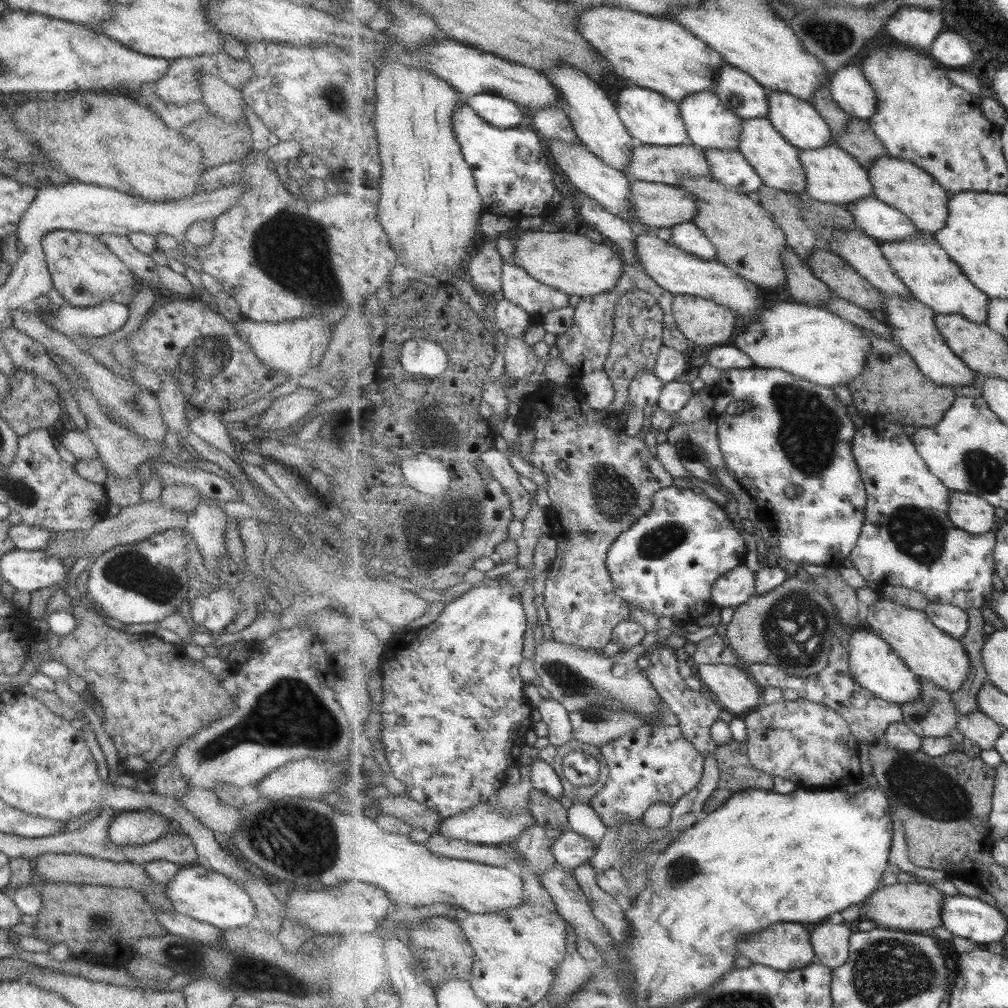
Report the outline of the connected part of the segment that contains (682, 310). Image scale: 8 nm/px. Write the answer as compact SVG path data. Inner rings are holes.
M674 295L674 317L681 332L691 341L707 347L731 343L738 316L723 303L693 295Z

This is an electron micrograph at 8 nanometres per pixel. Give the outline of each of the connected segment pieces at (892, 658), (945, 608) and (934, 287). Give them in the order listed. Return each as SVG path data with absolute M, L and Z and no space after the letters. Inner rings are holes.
M872 630L855 631L848 641L850 652L850 671L854 679L866 688L878 702L889 701L904 705L916 701L921 694L920 677L907 666L898 652L883 637L875 635Z
M932 603L925 611L937 628L943 629L943 632L957 640L962 640L969 626L968 611L941 603Z
M921 231L907 240L883 242L880 247L885 259L912 292L912 296L934 309L937 315L963 315L977 324L986 324L990 297L967 278L934 233Z

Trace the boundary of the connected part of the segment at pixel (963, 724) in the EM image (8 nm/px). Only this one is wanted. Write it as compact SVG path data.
M981 710L960 715L958 729L967 739L975 741L982 751L993 749L1003 732L1003 726Z

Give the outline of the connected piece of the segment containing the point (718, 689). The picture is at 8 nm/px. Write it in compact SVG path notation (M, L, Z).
M698 664L699 680L716 695L723 709L734 714L751 710L763 703L763 689L753 681L746 668L734 664Z

